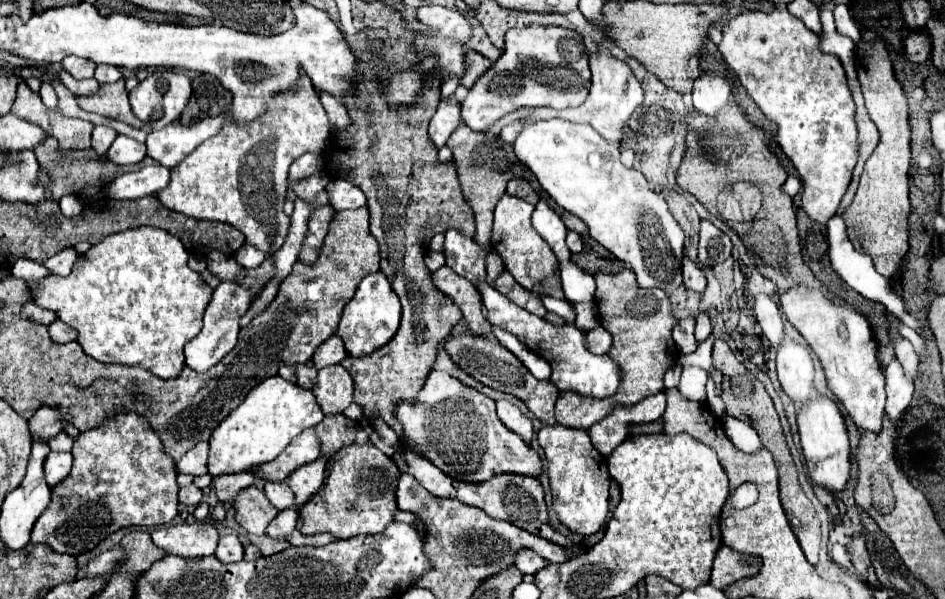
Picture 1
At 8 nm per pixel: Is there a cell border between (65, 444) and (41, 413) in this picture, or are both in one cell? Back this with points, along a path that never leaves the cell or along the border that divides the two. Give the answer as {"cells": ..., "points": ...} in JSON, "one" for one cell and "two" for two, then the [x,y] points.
{"cells":"two","points":[[47,441],[51,440],[54,436],[57,436],[60,432],[65,431]]}

